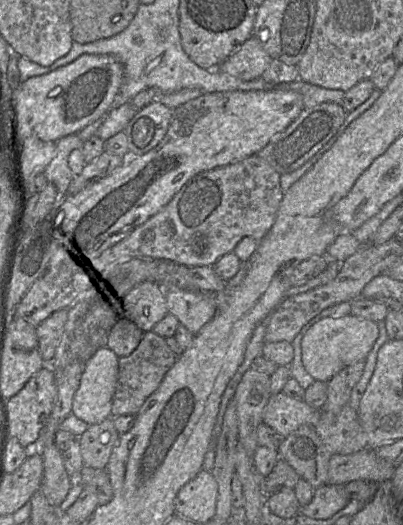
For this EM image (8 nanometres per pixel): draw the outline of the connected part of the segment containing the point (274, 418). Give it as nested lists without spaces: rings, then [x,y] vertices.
[[[283,390],[272,395],[263,412],[263,422],[271,427],[280,438],[285,438],[300,426],[316,427],[321,409],[309,406],[304,399],[295,399]]]

